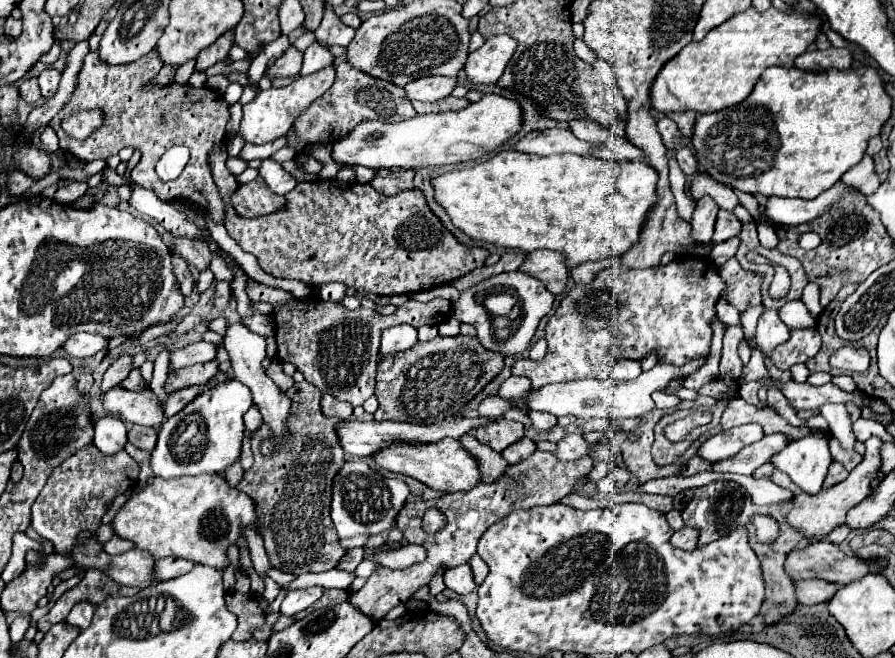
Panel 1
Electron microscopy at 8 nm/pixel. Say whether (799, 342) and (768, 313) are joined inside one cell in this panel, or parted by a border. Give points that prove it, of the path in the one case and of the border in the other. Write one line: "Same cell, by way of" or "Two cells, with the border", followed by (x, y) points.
Two cells, with the border (775, 369), (774, 364), (770, 361), (771, 352), (778, 345), (782, 345), (783, 342), (786, 342), (790, 338), (790, 329)

